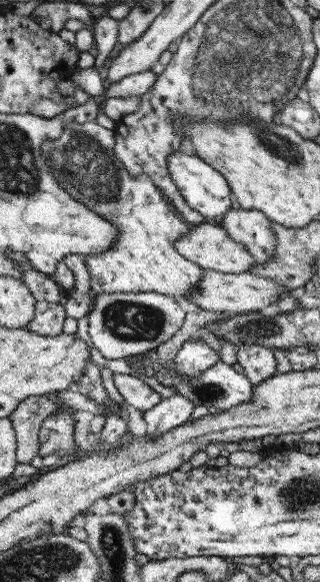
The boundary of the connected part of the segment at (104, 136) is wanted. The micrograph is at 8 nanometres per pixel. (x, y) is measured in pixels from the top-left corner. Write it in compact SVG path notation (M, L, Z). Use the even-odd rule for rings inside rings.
M67 122L61 135L56 140L48 139L43 144L45 156L53 158L50 167L50 175L57 178L58 185L66 190L70 197L78 200L78 203L86 205L86 209L98 213L98 217L110 221L118 229L116 242L106 252L100 254L84 255L89 283L93 293L115 293L115 292L157 292L169 297L187 296L197 286L201 277L202 269L196 264L184 259L174 251L174 242L178 242L181 236L188 234L190 225L186 224L170 207L162 194L154 188L148 176L136 176L130 178L126 167L115 157L113 146L115 140L114 130L108 130L95 123L90 122Z

